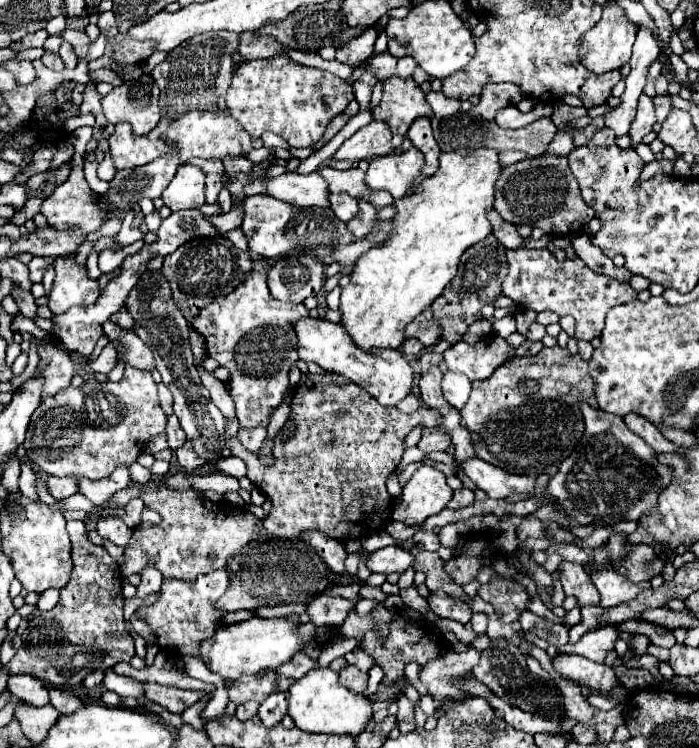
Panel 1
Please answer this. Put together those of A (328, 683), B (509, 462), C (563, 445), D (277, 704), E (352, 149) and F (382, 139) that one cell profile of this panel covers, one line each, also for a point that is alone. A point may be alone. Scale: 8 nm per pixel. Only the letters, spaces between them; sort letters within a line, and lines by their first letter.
A
B C
D
E F

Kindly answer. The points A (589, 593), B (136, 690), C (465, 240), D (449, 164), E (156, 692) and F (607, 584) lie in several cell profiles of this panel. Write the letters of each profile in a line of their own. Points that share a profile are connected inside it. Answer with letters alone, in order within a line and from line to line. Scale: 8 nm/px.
A
B
C D
E
F

